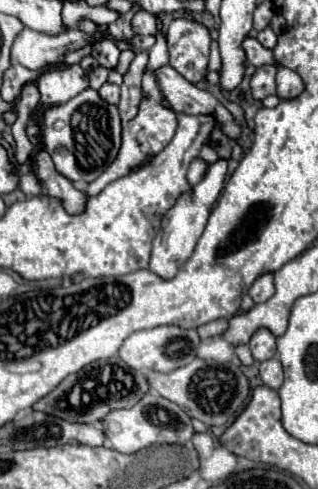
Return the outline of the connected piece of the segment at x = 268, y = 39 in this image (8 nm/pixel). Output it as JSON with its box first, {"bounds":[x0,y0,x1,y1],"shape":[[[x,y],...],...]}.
{"bounds":[257,27,277,49],"shape":[[[265,27],[265,29],[259,33],[257,41],[259,41],[263,47],[267,47],[267,49],[273,49],[273,47],[277,45],[277,35],[273,33],[273,29],[271,29],[271,27]]]}

